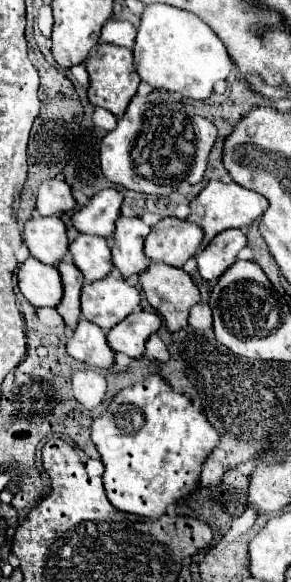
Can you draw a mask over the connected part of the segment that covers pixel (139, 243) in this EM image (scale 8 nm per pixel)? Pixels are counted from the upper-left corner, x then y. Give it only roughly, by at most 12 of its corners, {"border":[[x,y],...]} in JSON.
{"border":[[116,220],[112,262],[122,276],[140,274],[150,226]]}

